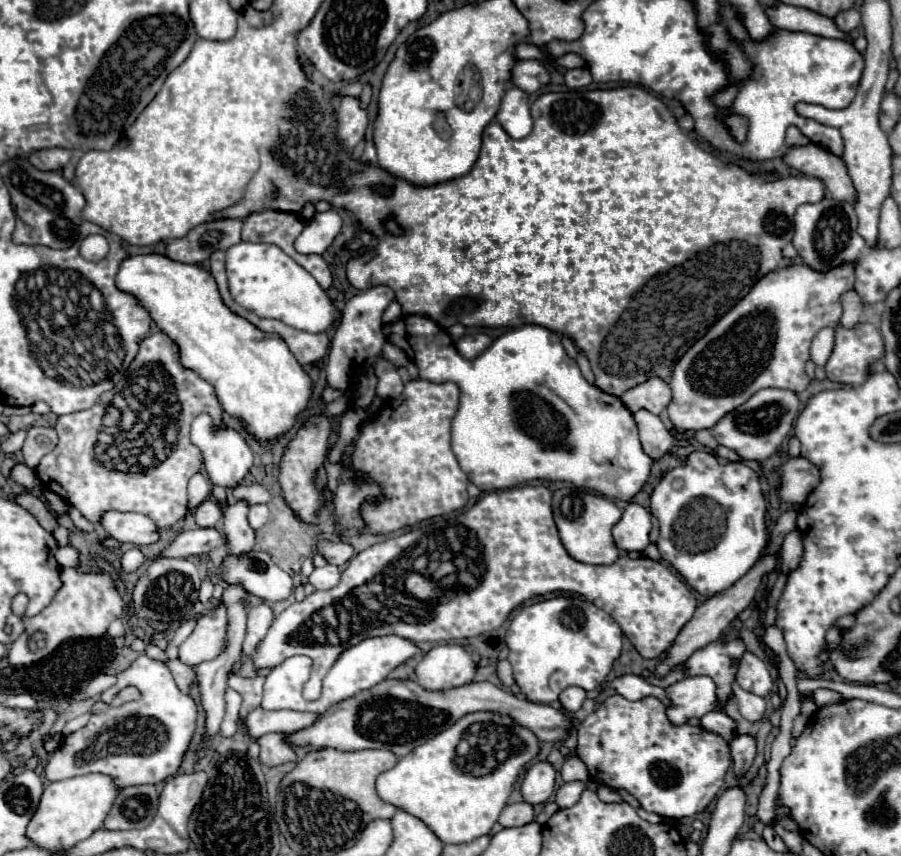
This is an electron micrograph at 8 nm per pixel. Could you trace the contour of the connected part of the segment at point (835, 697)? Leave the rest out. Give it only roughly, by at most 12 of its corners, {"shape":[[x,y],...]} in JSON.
{"shape":[[827,688],[809,694],[817,708],[841,702],[841,694]]}

